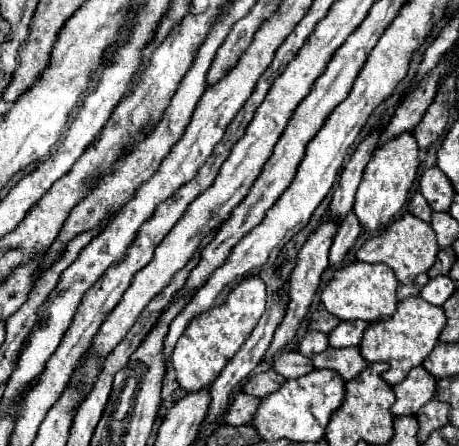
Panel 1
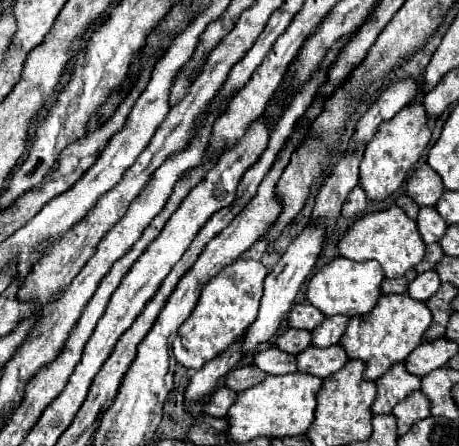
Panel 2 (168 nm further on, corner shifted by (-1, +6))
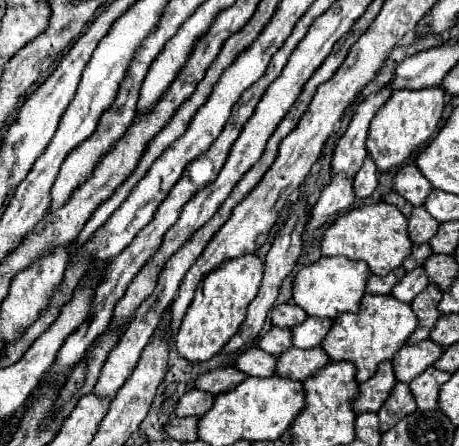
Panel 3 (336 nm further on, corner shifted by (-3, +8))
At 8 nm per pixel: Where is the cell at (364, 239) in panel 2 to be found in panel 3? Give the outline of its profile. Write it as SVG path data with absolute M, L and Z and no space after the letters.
M385 202L353 208L347 214L341 214L325 232L321 244L323 256L347 256L351 260L363 260L377 276L385 276L399 268L403 260L409 258L409 250L413 250L413 244L407 236L407 218L401 216L395 206Z

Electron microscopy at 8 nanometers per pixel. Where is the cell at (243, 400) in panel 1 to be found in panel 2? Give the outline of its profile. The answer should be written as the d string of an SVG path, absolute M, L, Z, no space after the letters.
M217 388L211 392L209 400L203 404L203 412L209 416L215 416L215 418L225 418L227 410L235 402L235 398L237 398L237 392L227 390L227 388Z

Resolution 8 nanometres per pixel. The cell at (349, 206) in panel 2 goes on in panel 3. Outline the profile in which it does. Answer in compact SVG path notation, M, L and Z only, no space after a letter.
M367 156L367 160L363 162L361 170L357 172L355 180L353 180L353 190L355 190L355 198L357 200L363 200L363 198L369 198L373 194L377 186L377 168L373 164L373 160Z

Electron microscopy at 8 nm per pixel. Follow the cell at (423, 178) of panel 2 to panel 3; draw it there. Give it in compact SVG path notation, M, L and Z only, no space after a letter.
M407 162L397 172L397 176L393 180L393 188L397 194L401 194L413 206L423 206L425 196L429 196L429 192L433 190L429 180L425 180L425 176L421 176L421 170L413 162Z

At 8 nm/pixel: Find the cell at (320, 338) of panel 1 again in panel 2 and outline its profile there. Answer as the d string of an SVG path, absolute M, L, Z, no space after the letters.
M289 328L289 330L285 330L283 334L279 334L279 336L273 340L273 344L275 344L281 352L299 354L299 352L303 352L307 346L311 346L311 332Z

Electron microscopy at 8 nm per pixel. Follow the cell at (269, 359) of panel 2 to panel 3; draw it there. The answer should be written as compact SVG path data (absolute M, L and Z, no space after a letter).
M253 346L247 348L235 362L235 368L245 372L247 376L275 376L277 358L267 354L265 350Z

